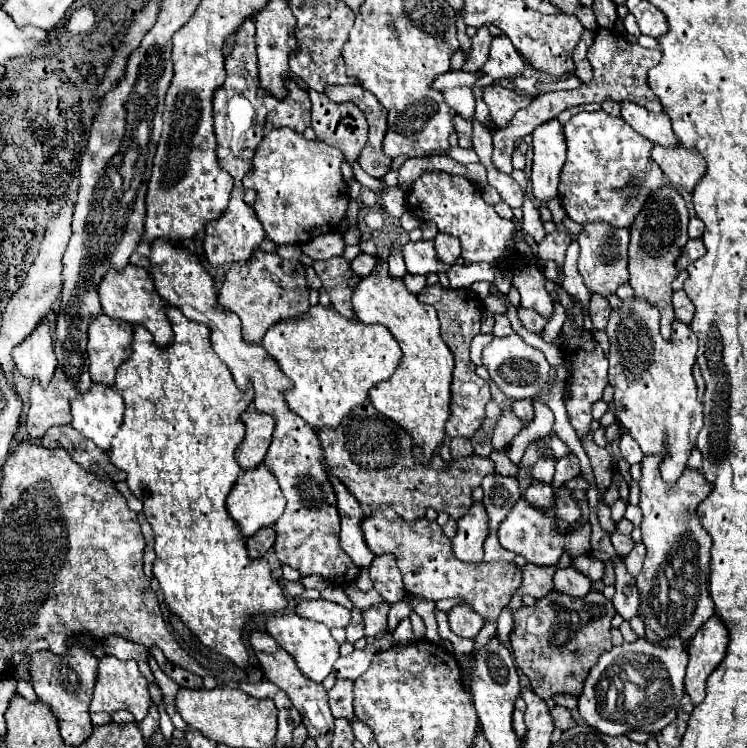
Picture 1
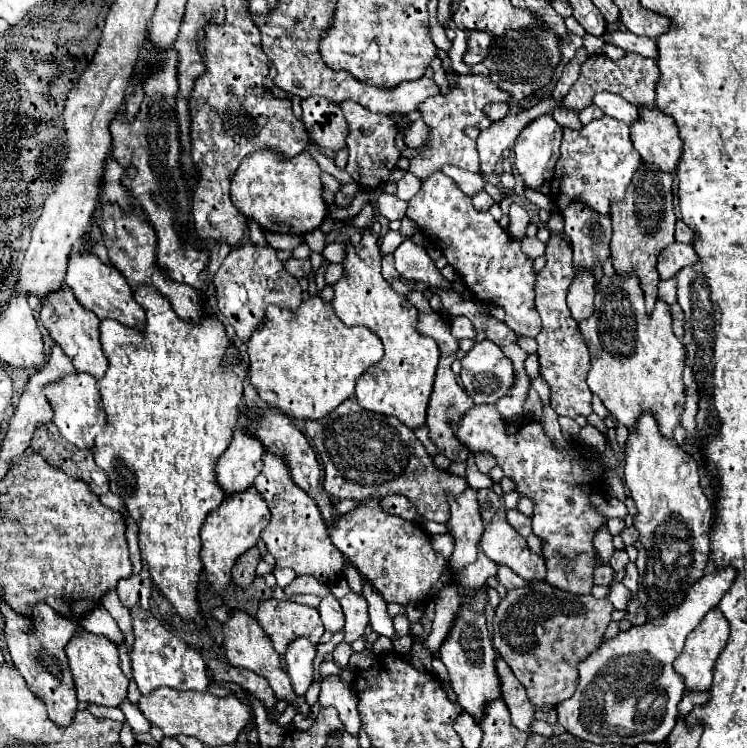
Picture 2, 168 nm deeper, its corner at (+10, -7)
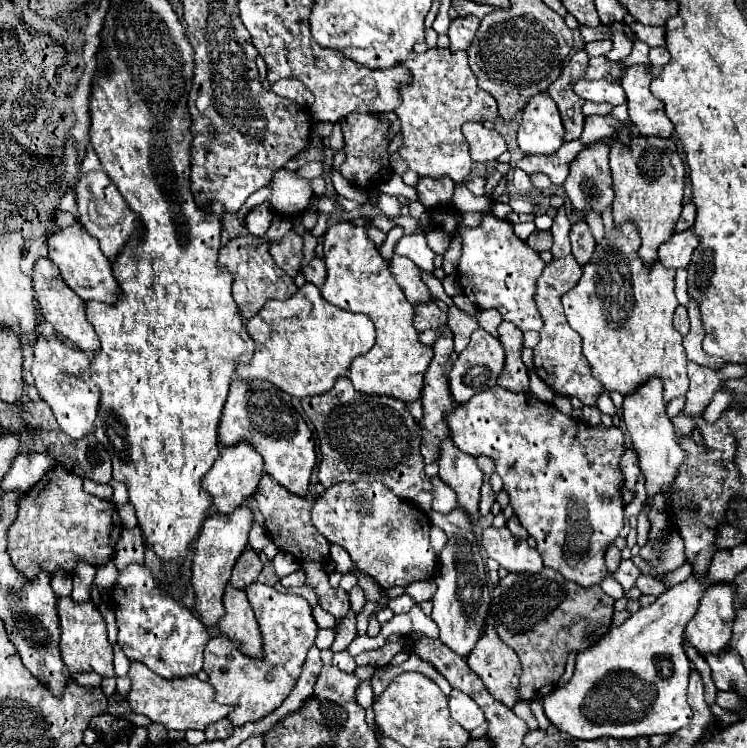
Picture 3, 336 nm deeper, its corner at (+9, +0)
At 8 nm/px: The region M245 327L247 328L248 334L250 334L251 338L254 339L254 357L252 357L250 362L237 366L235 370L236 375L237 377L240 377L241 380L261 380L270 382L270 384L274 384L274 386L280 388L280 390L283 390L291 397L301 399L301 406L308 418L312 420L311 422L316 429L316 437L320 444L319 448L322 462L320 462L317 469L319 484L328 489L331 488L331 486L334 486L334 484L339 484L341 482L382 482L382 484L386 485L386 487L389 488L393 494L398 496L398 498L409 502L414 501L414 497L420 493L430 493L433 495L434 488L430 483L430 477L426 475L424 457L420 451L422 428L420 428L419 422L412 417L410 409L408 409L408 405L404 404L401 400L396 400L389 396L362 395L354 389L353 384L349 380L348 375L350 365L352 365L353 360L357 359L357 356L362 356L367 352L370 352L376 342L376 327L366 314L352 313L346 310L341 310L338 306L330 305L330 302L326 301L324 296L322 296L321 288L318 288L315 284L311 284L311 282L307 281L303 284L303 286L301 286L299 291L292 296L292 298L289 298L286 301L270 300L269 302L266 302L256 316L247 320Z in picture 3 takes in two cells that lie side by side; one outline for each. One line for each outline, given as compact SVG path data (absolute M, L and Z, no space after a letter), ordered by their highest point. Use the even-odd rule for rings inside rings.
M306 282L298 292L286 301L270 300L260 312L247 320L245 327L254 339L254 357L248 363L237 366L235 372L241 380L266 381L280 388L291 397L304 399L322 395L335 388L337 379L349 375L350 365L357 356L372 350L376 342L376 327L366 314L352 313L330 305L321 294L321 288Z
M347 375L337 379L335 388L322 395L301 399L301 406L316 429L322 462L318 467L319 484L328 489L341 482L382 482L398 498L412 502L420 493L433 495L434 488L425 472L424 457L420 451L422 428L412 417L408 405L389 396L362 395Z

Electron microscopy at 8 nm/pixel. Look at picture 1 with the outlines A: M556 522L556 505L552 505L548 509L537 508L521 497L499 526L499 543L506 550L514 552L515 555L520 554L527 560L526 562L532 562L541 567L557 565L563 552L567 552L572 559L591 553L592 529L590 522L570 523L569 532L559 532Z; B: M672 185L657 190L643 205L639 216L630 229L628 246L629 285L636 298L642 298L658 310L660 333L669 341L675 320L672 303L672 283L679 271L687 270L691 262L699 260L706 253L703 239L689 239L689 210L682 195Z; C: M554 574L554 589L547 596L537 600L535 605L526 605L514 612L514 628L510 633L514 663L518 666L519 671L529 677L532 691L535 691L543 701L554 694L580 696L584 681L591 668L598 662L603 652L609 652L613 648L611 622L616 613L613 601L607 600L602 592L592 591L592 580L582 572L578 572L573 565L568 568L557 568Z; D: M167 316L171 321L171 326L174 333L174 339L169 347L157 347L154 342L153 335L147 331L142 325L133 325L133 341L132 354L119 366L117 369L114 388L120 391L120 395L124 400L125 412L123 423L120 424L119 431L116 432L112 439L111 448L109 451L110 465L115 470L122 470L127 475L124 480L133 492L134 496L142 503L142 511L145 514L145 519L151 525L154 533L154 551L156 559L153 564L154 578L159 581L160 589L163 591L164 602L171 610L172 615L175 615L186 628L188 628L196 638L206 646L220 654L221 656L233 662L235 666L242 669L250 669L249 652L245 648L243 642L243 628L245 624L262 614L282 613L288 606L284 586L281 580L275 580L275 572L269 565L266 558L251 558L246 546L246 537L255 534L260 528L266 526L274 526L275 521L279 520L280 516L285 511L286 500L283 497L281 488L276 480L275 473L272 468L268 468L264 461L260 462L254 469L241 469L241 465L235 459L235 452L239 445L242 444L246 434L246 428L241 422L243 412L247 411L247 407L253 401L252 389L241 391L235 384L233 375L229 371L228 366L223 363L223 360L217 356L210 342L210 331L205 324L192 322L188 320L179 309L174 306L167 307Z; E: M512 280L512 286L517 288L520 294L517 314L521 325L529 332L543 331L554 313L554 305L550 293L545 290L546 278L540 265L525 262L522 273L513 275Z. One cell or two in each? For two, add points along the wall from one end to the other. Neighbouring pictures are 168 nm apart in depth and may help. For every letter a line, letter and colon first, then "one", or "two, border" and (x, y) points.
A: one
B: two, border (689, 239), (682, 248), (675, 263), (675, 266), (680, 270)
C: two, border (554, 589), (577, 598), (582, 598), (591, 591)
D: two, border (242, 469), (226, 497), (225, 507), (239, 526), (240, 531), (246, 536)
E: two, border (519, 306), (530, 308), (549, 317)

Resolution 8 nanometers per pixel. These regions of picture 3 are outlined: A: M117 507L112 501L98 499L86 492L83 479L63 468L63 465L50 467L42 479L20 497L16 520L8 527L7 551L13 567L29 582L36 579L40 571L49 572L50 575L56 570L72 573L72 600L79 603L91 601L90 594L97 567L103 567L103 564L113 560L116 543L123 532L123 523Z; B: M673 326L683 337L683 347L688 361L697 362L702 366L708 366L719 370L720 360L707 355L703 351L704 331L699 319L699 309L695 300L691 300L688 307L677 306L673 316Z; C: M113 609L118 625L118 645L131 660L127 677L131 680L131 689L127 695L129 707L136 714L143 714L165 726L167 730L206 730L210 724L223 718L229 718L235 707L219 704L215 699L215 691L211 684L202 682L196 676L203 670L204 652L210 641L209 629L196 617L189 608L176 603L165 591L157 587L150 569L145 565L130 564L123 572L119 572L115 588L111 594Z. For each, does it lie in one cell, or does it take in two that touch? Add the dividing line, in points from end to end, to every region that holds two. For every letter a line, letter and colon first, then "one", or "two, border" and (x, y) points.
A: two, border (96, 567), (81, 562), (73, 570), (73, 573)
B: two, border (687, 307), (689, 327), (688, 331), (682, 336)
C: two, border (131, 662), (135, 660), (142, 662), (157, 675), (166, 678), (195, 676)

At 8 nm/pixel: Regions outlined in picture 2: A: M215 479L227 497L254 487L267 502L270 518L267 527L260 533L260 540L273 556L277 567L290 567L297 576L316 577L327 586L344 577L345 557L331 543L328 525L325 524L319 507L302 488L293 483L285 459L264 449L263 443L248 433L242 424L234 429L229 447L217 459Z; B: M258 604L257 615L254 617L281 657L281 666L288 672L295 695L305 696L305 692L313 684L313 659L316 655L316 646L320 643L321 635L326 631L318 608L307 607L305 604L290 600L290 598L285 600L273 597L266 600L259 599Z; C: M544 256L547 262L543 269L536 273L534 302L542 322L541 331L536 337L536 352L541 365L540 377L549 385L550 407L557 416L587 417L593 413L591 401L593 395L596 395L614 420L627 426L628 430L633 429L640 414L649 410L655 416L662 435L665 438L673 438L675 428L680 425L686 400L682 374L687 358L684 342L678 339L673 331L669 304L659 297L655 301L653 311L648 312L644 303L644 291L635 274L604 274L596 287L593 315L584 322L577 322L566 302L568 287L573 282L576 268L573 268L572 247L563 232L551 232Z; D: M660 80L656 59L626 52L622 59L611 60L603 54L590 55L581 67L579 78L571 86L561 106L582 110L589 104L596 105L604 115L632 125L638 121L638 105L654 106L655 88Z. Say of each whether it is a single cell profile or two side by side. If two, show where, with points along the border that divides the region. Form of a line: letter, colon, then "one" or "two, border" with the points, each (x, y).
A: two, border (265, 449), (261, 458), (262, 467), (253, 479), (252, 486)
B: two, border (315, 646), (303, 637), (293, 640), (286, 647), (284, 653), (287, 670)
C: two, border (577, 322), (578, 332), (582, 336), (589, 353), (586, 385), (594, 394)
D: two, border (591, 103), (590, 100), (597, 92), (608, 91), (619, 94), (637, 106)

